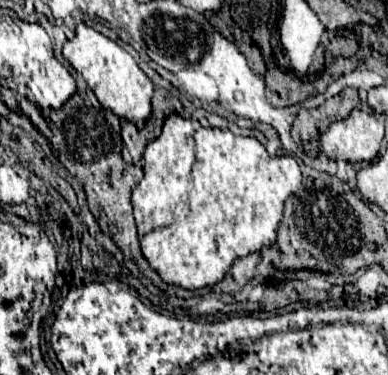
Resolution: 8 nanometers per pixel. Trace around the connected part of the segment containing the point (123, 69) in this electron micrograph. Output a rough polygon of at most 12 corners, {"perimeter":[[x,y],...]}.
{"perimeter":[[80,23],[62,55],[102,107],[144,127],[154,85],[128,51]]}

